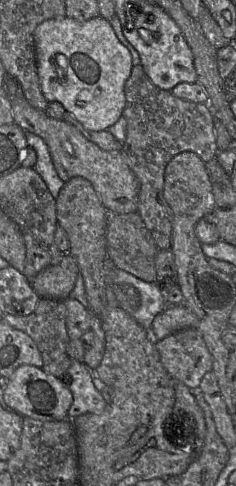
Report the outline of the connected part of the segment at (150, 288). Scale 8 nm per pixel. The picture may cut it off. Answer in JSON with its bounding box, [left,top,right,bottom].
[106,261,168,331]

